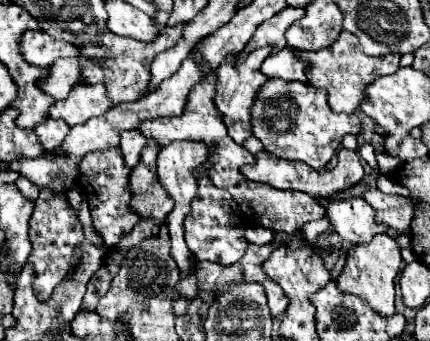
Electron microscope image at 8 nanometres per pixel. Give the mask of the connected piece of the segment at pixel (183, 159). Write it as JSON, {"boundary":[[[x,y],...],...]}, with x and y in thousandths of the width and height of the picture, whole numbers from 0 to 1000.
{"boundary":[[[405,413],[405,419],[386,425],[367,455],[367,525],[372,525],[377,548],[391,560],[391,572],[405,589],[405,613],[386,636],[391,677],[395,677],[395,707],[400,707],[395,742],[409,760],[409,771],[414,771],[428,812],[442,795],[447,742],[437,742],[437,724],[428,718],[428,660],[423,660],[423,648],[437,630],[447,578],[456,572],[456,519],[447,519],[447,496],[456,496],[456,484],[465,484],[465,472],[474,472],[474,460],[484,460],[484,431],[470,413]]]}

